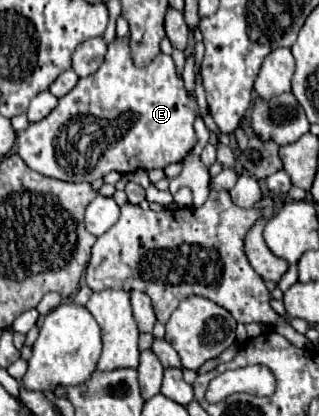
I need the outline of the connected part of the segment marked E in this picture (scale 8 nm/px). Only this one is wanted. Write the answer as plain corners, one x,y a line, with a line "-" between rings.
114,38
108,44
102,66
94,74
80,78
74,90
62,96
46,118
30,124
18,134
18,154
38,174
76,184
94,182
112,170
134,172
140,168
166,168
172,162
182,162
198,142
194,132
196,118
202,118
202,112
196,98
186,92
172,56
160,52
148,66
138,68
132,60
128,38

